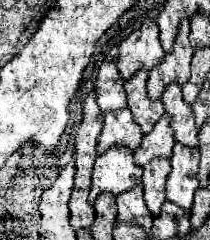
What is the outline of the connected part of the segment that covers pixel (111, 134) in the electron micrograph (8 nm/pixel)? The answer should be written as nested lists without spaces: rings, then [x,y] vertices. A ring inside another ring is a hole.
[[[129,108],[105,112],[105,124],[99,136],[97,154],[103,154],[105,150],[117,144],[135,150],[141,144],[141,138],[143,138],[143,130],[133,120],[133,114]]]

